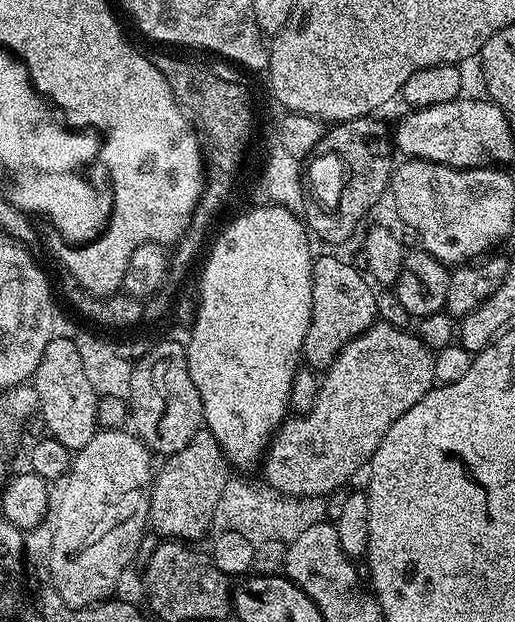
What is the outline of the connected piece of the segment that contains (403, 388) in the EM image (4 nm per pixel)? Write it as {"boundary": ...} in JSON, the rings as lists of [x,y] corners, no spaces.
{"boundary":[[[381,320],[373,324],[364,334],[359,334],[357,338],[350,340],[350,344],[346,344],[338,357],[332,361],[332,365],[327,367],[320,384],[318,400],[314,400],[314,408],[297,413],[295,416],[281,422],[279,430],[273,434],[272,441],[268,443],[268,448],[264,451],[262,459],[264,478],[268,481],[266,483],[267,489],[277,494],[286,494],[289,498],[324,498],[340,487],[347,487],[349,485],[348,481],[360,469],[363,471],[371,463],[374,452],[382,440],[382,436],[386,436],[386,432],[394,424],[394,420],[398,420],[398,416],[402,416],[402,412],[410,412],[410,408],[414,408],[414,404],[418,404],[418,400],[422,400],[422,396],[426,396],[428,391],[432,389],[434,385],[433,357],[433,351],[429,350],[422,339],[413,333],[411,329],[400,329]]]}

